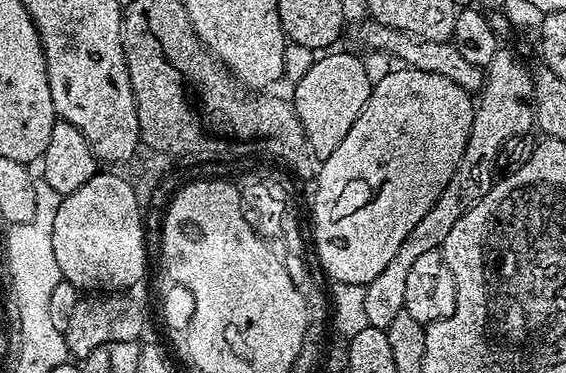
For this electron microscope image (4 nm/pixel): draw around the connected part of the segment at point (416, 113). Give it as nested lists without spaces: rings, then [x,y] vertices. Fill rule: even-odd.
[[[402,67],[401,72],[390,70],[387,75],[377,84],[372,85],[369,93],[367,106],[359,114],[355,126],[347,130],[347,138],[335,146],[335,154],[331,154],[320,165],[317,176],[317,189],[313,192],[313,248],[317,251],[317,260],[321,263],[321,268],[330,276],[330,281],[339,283],[355,283],[366,285],[371,283],[384,268],[395,254],[399,254],[399,246],[403,246],[403,238],[415,230],[415,225],[431,206],[435,206],[435,198],[443,194],[443,186],[451,182],[451,174],[455,174],[455,166],[459,166],[459,158],[463,158],[463,146],[467,146],[467,134],[471,130],[473,121],[473,110],[475,100],[470,93],[464,92],[451,78],[439,78],[439,74],[427,74],[414,68]]]

